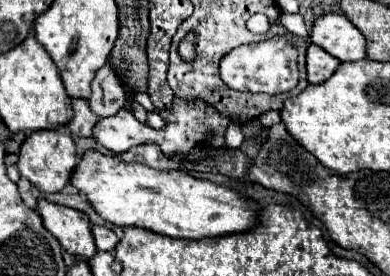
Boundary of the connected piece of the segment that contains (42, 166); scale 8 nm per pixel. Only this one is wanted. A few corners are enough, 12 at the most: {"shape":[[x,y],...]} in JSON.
{"shape":[[39,130],[17,168],[45,194],[61,192],[77,166],[67,130]]}

